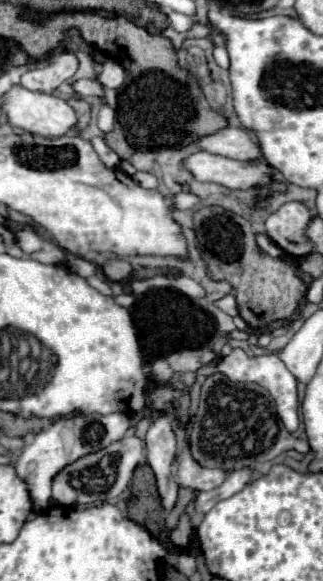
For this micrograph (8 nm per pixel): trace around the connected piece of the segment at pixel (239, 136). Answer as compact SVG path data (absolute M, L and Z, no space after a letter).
M223 127L197 141L197 147L237 161L253 161L259 157L259 145L251 141L247 131L237 127Z

